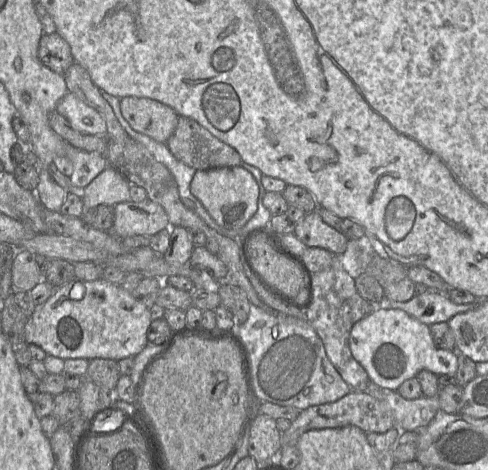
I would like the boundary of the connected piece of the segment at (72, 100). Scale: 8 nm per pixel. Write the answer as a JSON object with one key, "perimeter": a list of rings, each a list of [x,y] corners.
{"perimeter":[[[69,91],[58,102],[55,111],[82,134],[105,136],[107,133],[106,122],[100,113]]]}

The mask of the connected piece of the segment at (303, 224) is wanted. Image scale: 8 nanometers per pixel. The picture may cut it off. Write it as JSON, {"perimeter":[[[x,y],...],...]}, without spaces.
{"perimeter":[[[317,210],[295,223],[293,234],[307,247],[324,248],[335,256],[343,256],[347,251],[348,238],[324,222]]]}

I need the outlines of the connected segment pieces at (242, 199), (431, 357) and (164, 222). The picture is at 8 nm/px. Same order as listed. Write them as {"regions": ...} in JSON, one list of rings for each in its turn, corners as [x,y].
{"regions":[[[[241,166],[197,170],[190,190],[216,223],[226,231],[226,236],[238,239],[238,243],[244,244],[251,231],[242,232],[242,229],[258,208],[259,188],[253,175]]],[[[379,309],[357,321],[350,331],[349,348],[354,359],[367,372],[371,383],[392,391],[396,391],[405,380],[415,377],[422,370],[428,370],[437,376],[455,376],[458,367],[458,352],[437,348],[429,326],[400,309]]],[[[149,199],[122,202],[113,207],[114,224],[111,233],[117,237],[152,236],[171,227],[165,210]]]]}

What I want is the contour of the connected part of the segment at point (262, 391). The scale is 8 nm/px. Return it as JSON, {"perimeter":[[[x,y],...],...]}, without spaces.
{"perimeter":[[[251,304],[247,321],[237,324],[236,329],[248,350],[253,385],[262,401],[305,410],[335,402],[353,391],[330,362],[322,340],[304,318],[270,313]]]}

